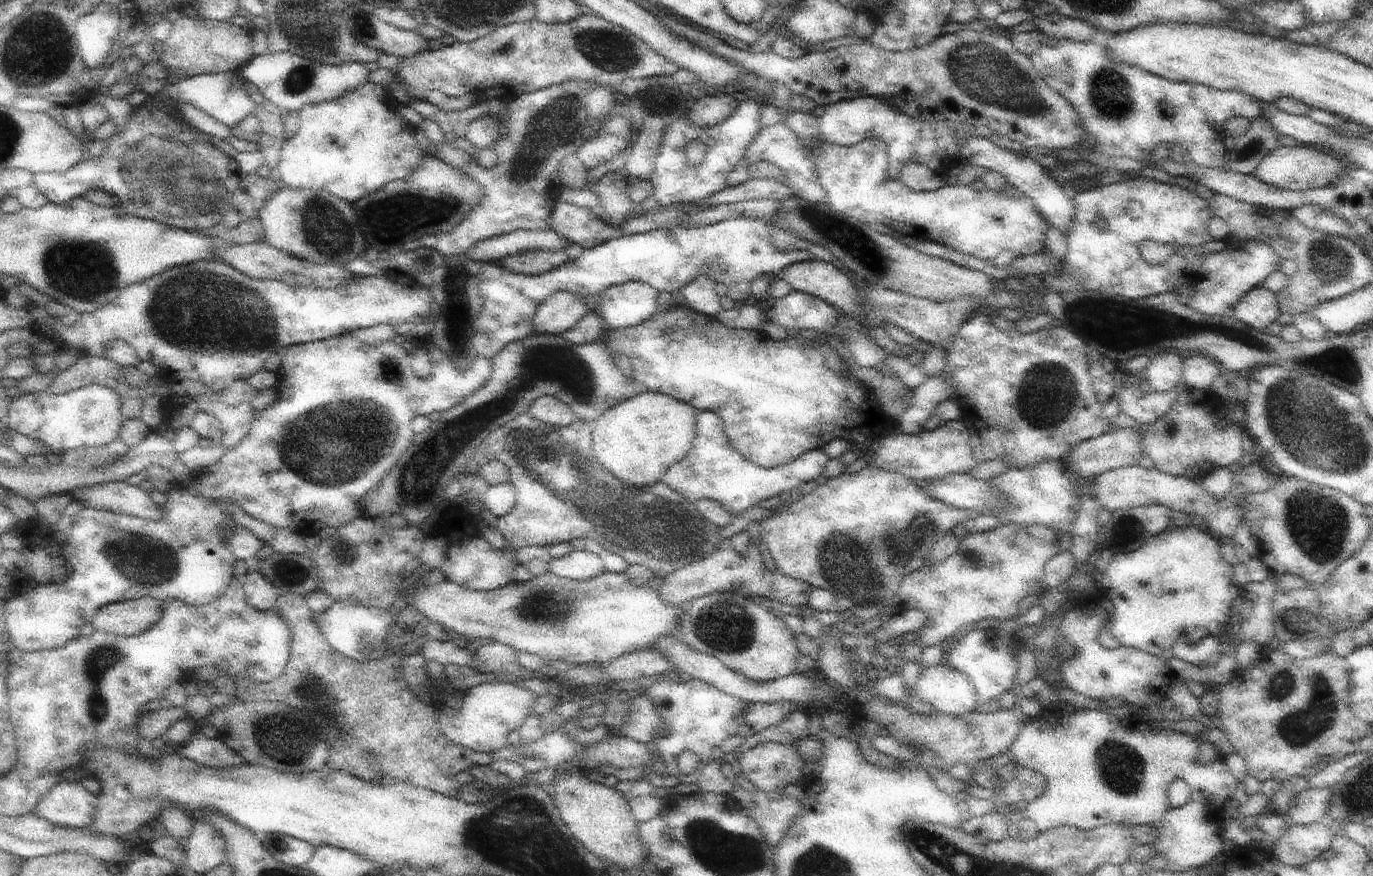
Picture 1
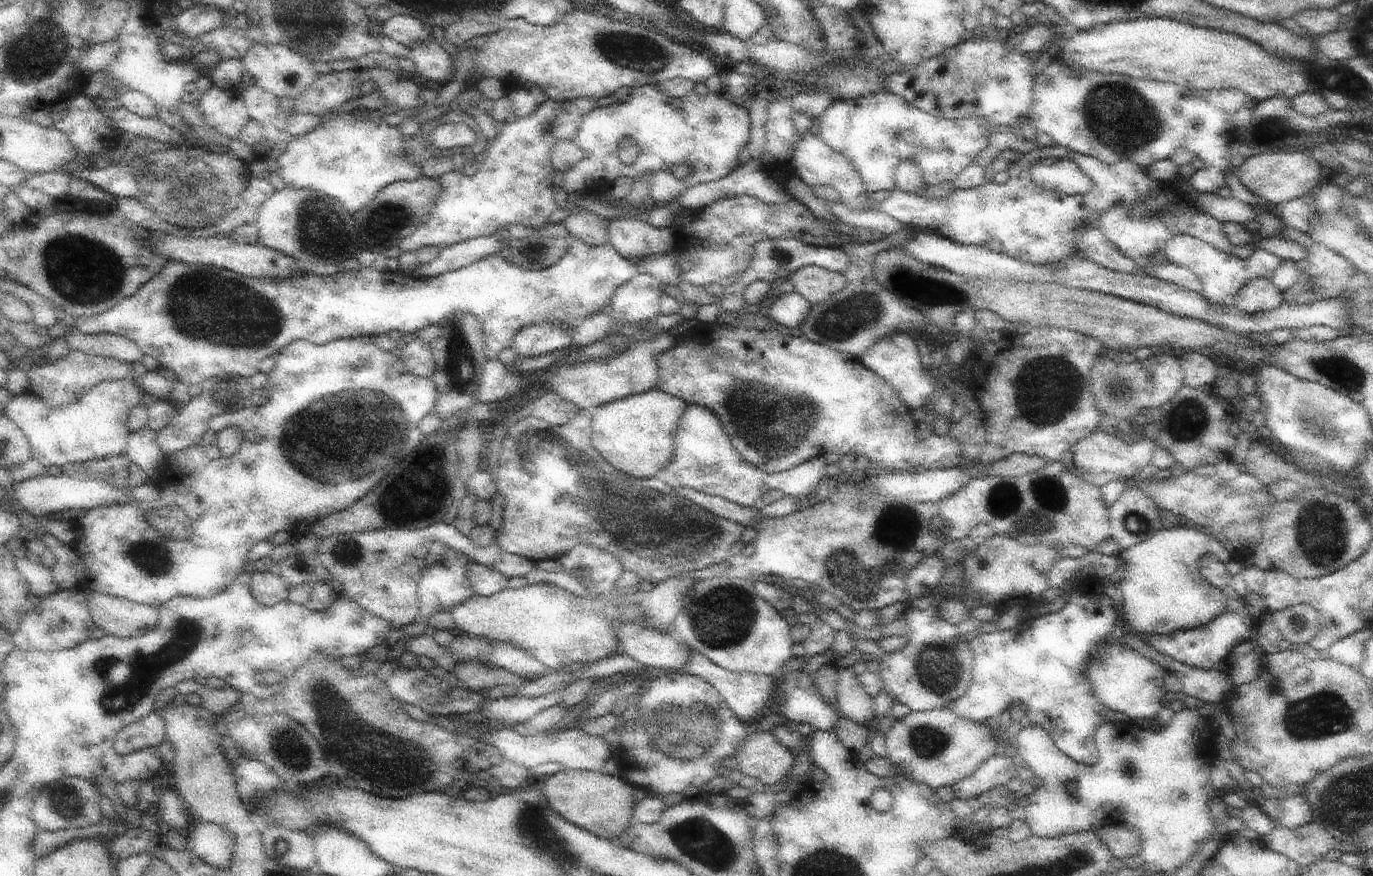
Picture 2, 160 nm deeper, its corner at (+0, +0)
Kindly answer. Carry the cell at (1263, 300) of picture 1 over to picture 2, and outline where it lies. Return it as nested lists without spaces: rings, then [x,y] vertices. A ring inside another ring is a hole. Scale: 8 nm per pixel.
[[[1256,278],[1240,290],[1236,304],[1248,314],[1264,314],[1284,303],[1282,294],[1282,290],[1278,290],[1278,286],[1274,286],[1270,279]]]

